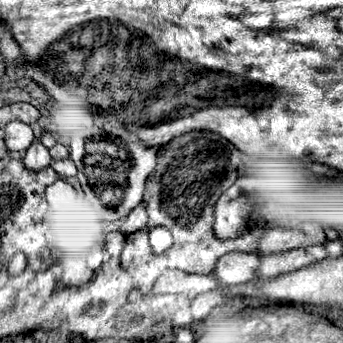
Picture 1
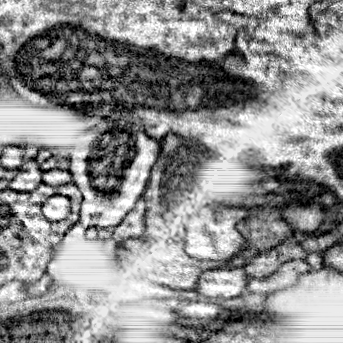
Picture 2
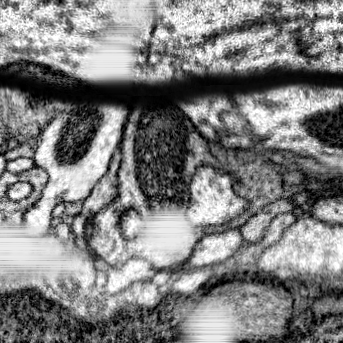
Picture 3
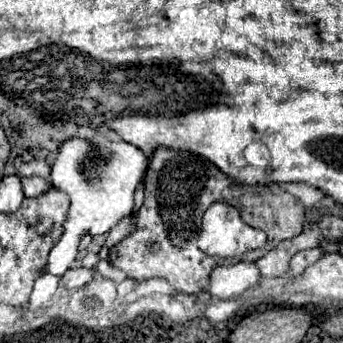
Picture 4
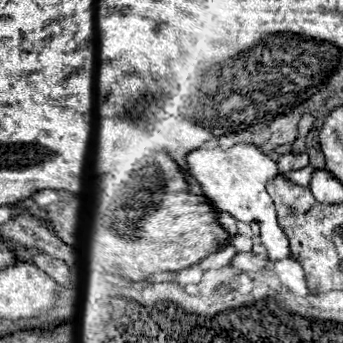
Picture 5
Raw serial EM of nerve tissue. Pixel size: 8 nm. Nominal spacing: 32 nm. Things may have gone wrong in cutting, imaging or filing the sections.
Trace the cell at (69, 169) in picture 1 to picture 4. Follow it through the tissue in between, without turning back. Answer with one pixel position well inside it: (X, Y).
(38, 187)

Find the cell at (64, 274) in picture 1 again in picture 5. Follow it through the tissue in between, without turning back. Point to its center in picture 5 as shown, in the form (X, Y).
(250, 262)

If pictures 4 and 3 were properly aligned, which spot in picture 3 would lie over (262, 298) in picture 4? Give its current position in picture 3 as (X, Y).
(244, 266)

